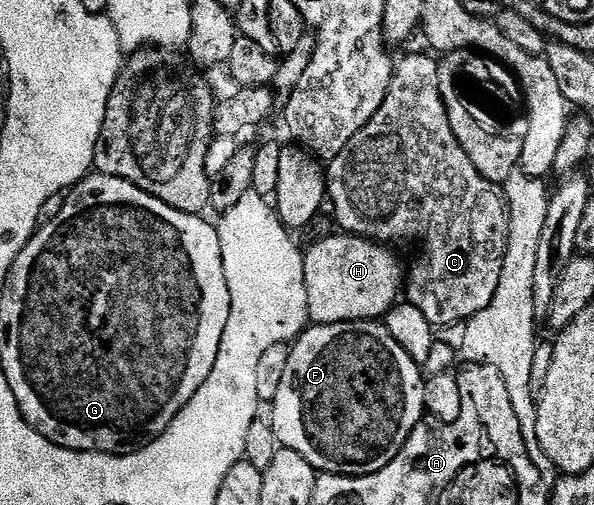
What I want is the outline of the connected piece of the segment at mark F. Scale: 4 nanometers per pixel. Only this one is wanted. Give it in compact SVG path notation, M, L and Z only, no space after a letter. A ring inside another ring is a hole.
M379 320L370 321L343 321L333 325L313 324L305 328L304 332L296 338L291 346L292 354L286 363L286 375L282 375L282 387L278 387L276 400L271 402L272 416L270 422L272 429L276 433L277 442L283 448L290 451L298 451L308 460L313 469L323 471L324 473L339 473L341 477L365 477L371 473L382 471L394 458L400 454L402 447L410 439L414 427L422 420L425 420L426 410L424 408L424 383L426 380L421 366L416 364L414 359L410 359L408 352L390 335L387 324Z

